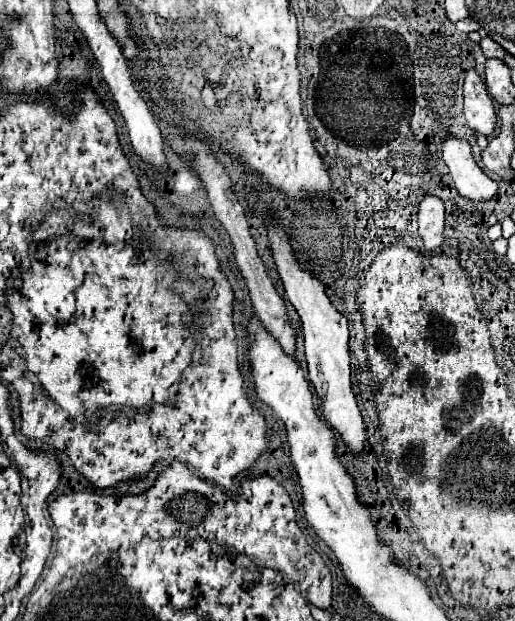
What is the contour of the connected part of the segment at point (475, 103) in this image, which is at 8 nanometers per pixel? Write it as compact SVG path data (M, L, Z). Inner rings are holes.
M471 70L465 78L463 86L463 116L469 124L469 128L477 134L483 134L485 138L491 138L495 128L497 128L497 114L495 106L485 90L485 84L481 82L479 74Z

